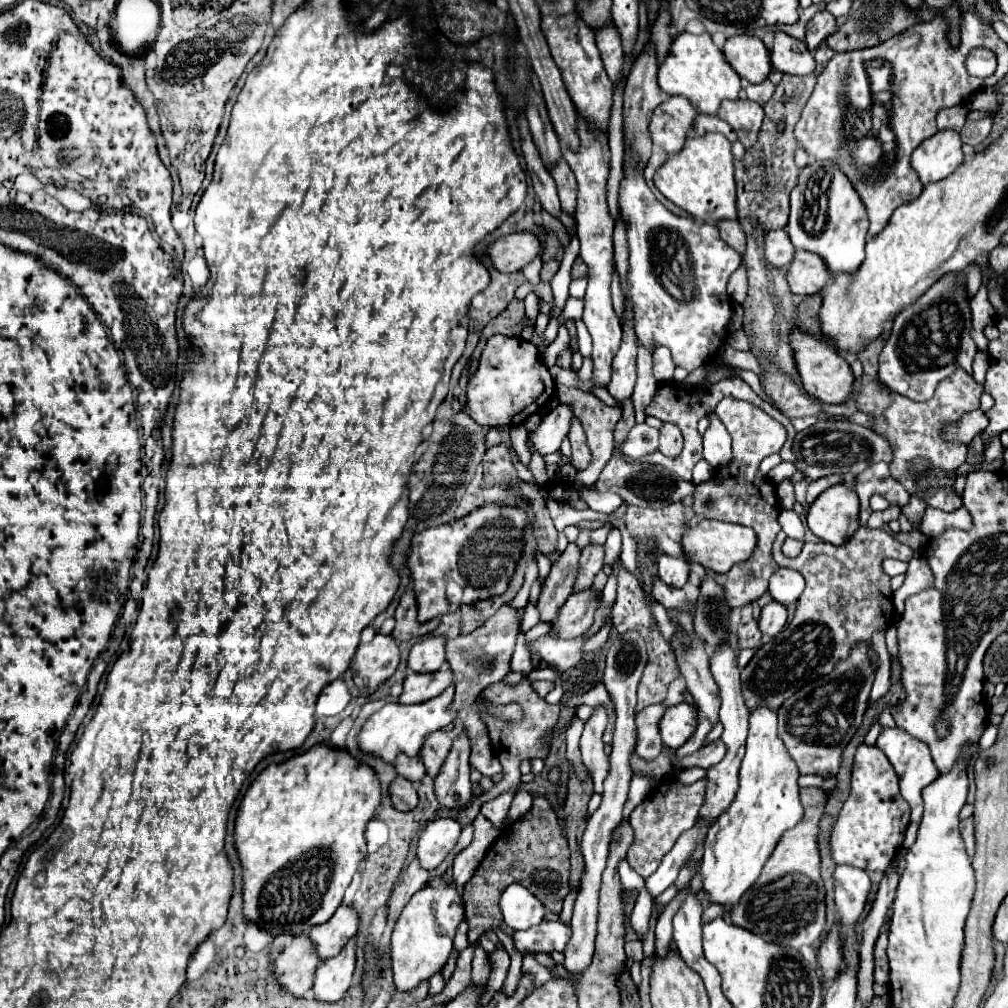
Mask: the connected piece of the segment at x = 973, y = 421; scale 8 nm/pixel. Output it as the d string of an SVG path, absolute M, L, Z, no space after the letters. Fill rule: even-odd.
M976 409L976 411L970 411L968 415L964 415L962 423L956 423L952 429L948 429L948 431L944 433L944 437L946 437L946 439L958 439L958 437L960 437L960 441L964 441L964 443L968 445L968 443L970 443L978 433L982 433L986 427L988 427L988 417L986 417L986 413L984 413L982 409Z

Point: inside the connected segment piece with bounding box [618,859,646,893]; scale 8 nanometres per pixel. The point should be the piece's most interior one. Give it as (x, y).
(631, 880)

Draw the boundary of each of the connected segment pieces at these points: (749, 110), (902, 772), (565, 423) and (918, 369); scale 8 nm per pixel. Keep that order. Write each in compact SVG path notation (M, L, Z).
M750 99L722 101L722 105L718 109L718 117L732 125L738 139L748 149L758 139L758 131L760 131L762 119L764 119L764 109Z
M886 727L886 729L882 731L882 735L878 737L876 745L878 745L878 747L882 749L882 753L888 757L888 761L892 763L892 767L894 767L898 779L900 779L900 793L902 793L902 797L904 797L904 799L908 801L908 805L910 805L911 821L920 823L922 819L922 809L924 809L922 789L924 789L928 783L932 783L932 781L940 775L938 767L936 767L934 761L932 761L930 749L928 749L922 741L914 739L912 735L908 735L908 733L906 733L904 729L900 729L900 727L894 727L894 729Z
M558 405L552 409L540 425L528 435L528 441L532 441L532 447L540 455L556 453L560 449L562 439L568 435L570 429L570 419L572 419L572 407L570 405Z
M948 273L894 319L892 333L880 353L880 381L890 391L912 401L928 401L936 385L950 377L956 367L972 371L972 359L978 349L970 339L970 327L972 319L970 303L964 297L964 275Z

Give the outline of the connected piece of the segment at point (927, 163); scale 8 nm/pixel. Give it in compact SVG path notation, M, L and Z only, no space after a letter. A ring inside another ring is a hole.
M938 131L920 143L910 157L910 165L924 185L948 177L962 161L962 141L956 131Z

